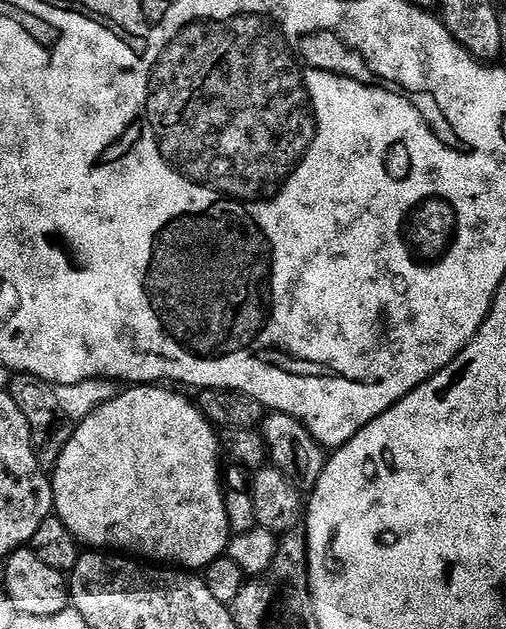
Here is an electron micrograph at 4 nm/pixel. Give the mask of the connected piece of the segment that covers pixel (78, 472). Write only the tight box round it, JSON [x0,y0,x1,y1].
[51,383,230,571]

